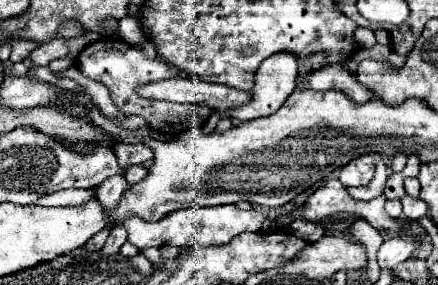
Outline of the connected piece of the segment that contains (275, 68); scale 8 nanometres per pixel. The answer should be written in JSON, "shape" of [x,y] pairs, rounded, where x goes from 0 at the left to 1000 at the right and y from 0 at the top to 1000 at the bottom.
{"shape":[[[639,179],[639,193],[616,193],[584,249],[584,298],[571,319],[575,361],[543,375],[525,404],[548,425],[571,425],[626,396],[671,319],[680,270],[680,207]]]}

